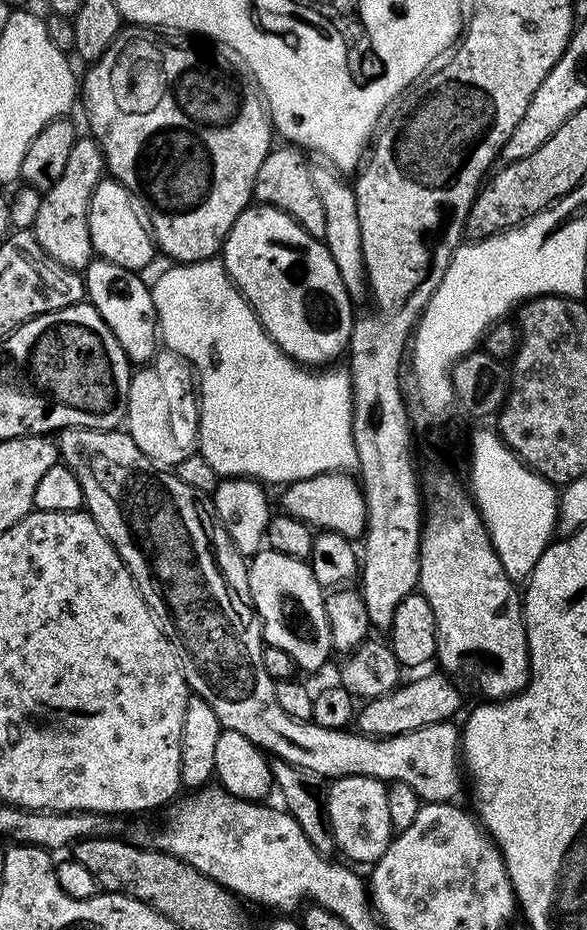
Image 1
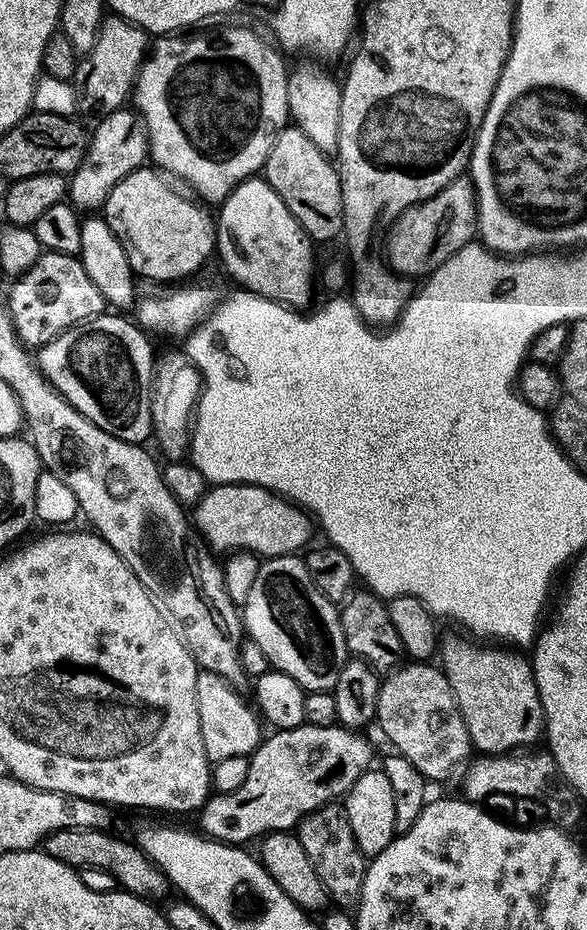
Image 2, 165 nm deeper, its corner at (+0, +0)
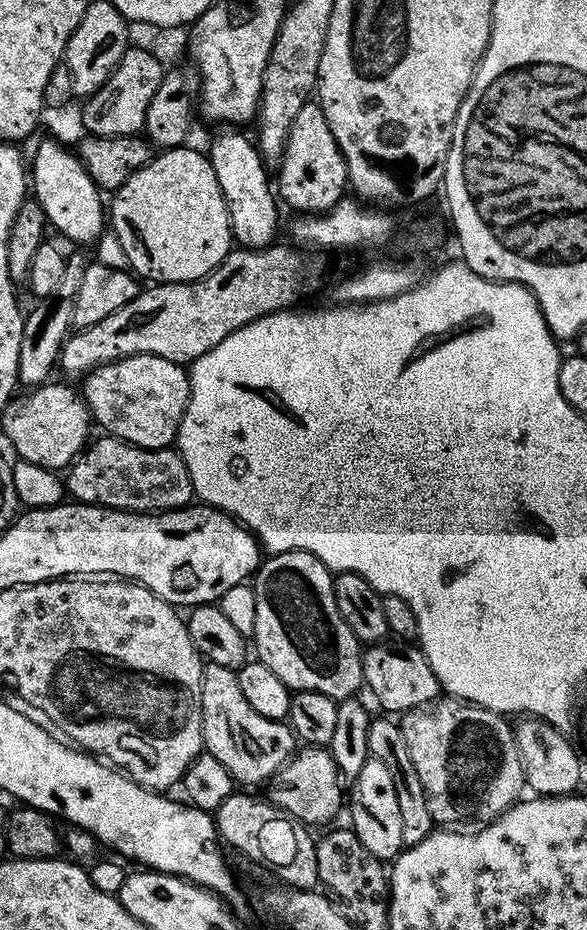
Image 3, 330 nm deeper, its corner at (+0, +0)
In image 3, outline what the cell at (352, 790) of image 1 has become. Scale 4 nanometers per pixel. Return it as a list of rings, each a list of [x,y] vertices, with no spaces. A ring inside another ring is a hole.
[[[370,758],[366,762],[366,766],[362,766],[362,774],[358,774],[353,788],[356,789],[350,792],[350,800],[352,796],[350,827],[358,834],[358,842],[362,842],[362,846],[366,846],[366,850],[370,850],[370,854],[374,854],[374,858],[385,862],[395,860],[405,847],[405,842],[402,838],[402,813],[398,806],[398,790],[394,790],[394,774],[390,774],[390,770],[384,763]]]

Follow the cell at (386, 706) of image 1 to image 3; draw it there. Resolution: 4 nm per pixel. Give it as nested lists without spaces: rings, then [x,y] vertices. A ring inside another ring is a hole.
[[[304,746],[293,755],[267,781],[266,799],[268,803],[284,808],[295,820],[305,826],[324,824],[340,808],[340,799],[346,792],[340,789],[342,777],[336,771],[336,763],[331,751],[324,746]]]

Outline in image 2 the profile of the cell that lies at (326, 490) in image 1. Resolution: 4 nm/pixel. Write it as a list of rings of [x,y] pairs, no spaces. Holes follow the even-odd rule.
[[[218,484],[209,487],[199,502],[194,506],[194,528],[202,537],[203,543],[213,553],[240,554],[247,550],[251,555],[261,558],[290,556],[309,547],[308,539],[314,532],[314,520],[300,505],[277,496],[268,488],[257,484]]]

